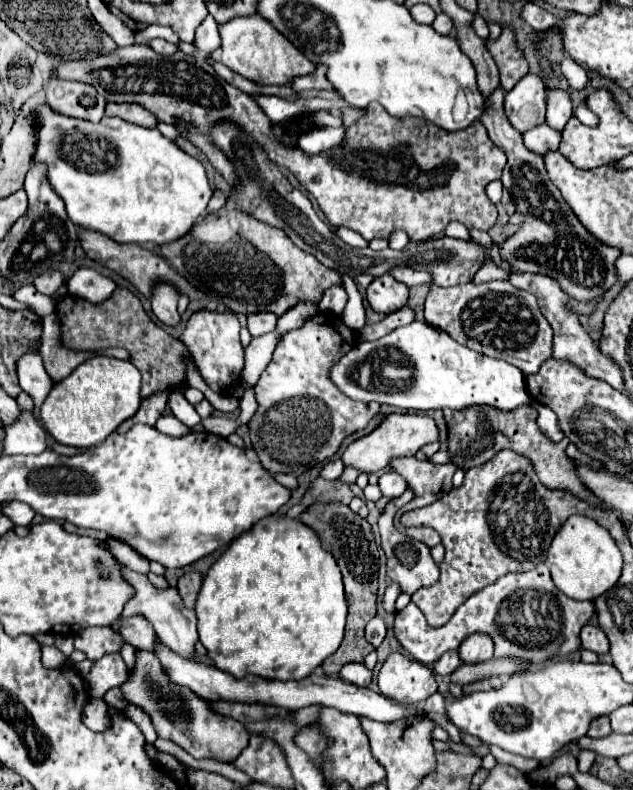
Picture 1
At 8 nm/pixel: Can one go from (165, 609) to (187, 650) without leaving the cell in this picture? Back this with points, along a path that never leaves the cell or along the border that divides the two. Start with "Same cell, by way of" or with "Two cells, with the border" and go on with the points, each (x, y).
Same cell, by way of (182, 640)

